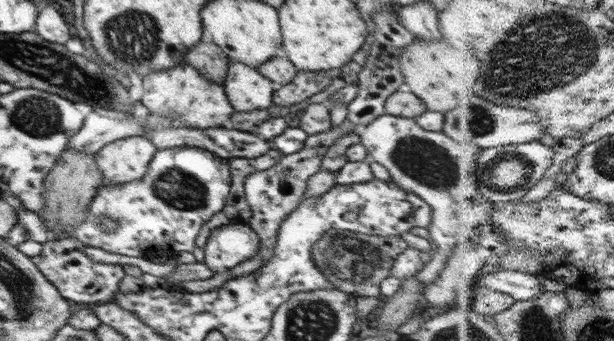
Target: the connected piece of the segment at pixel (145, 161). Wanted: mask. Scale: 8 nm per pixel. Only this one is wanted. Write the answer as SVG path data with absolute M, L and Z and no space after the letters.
M138 135L105 144L94 156L103 175L101 186L121 186L142 179L148 173L156 150L148 138Z

